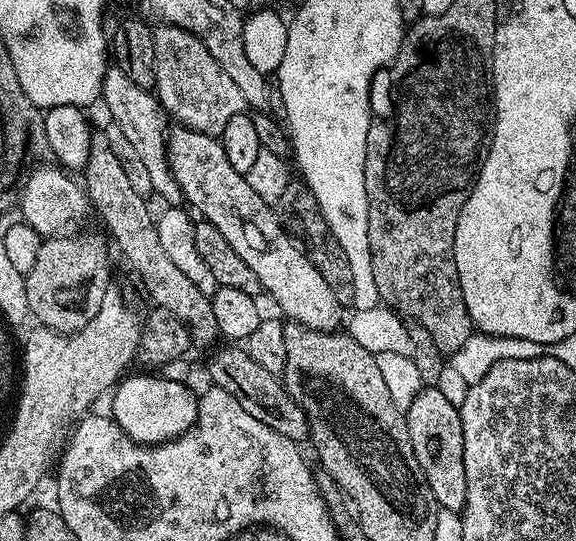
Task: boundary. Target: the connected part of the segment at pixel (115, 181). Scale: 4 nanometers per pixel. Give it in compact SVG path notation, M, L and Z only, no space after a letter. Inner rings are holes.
M94 132L90 135L90 151L84 167L84 191L93 209L102 217L106 224L105 233L118 245L120 253L126 257L126 262L138 273L146 294L151 298L153 305L160 309L167 309L172 316L180 320L186 326L190 334L190 341L195 347L213 347L219 341L220 335L216 316L212 313L211 295L200 292L172 260L168 260L163 246L160 244L158 224L155 215L150 215L150 206L147 199L132 183L128 181L128 175L124 172L124 164L112 152L108 144L108 136L105 132Z

